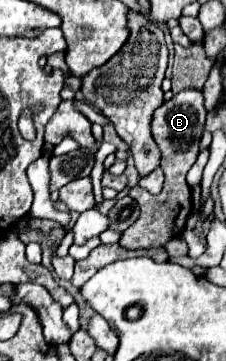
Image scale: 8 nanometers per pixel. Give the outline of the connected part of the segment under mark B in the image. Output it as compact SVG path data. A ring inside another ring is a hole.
M196 89L180 91L178 95L174 95L170 101L166 101L164 105L160 105L154 111L154 117L151 120L151 133L161 150L160 167L166 175L166 181L164 181L164 187L158 195L152 195L142 187L132 187L128 191L128 195L132 199L136 199L140 205L140 217L132 227L128 227L122 233L122 239L118 243L124 249L164 247L164 243L170 241L172 237L176 237L180 231L176 223L178 223L178 215L182 209L182 201L184 201L184 225L186 225L186 219L192 213L192 189L186 183L186 173L198 157L204 121L206 121L204 99L202 99L202 91L196 91Z

